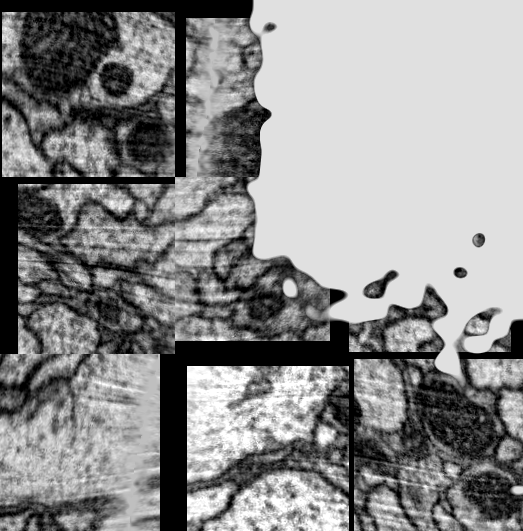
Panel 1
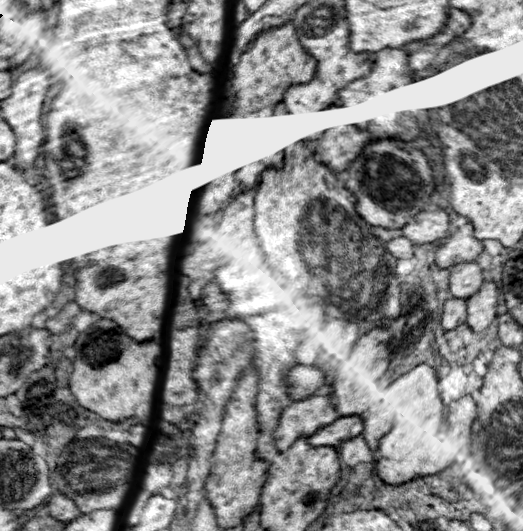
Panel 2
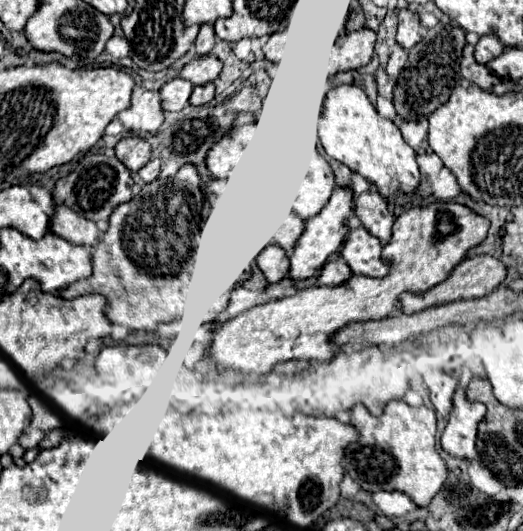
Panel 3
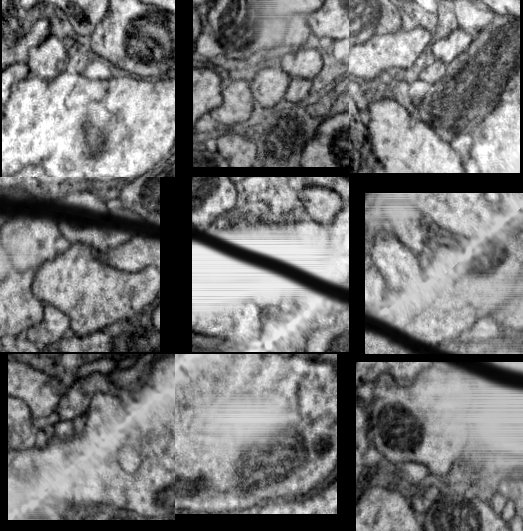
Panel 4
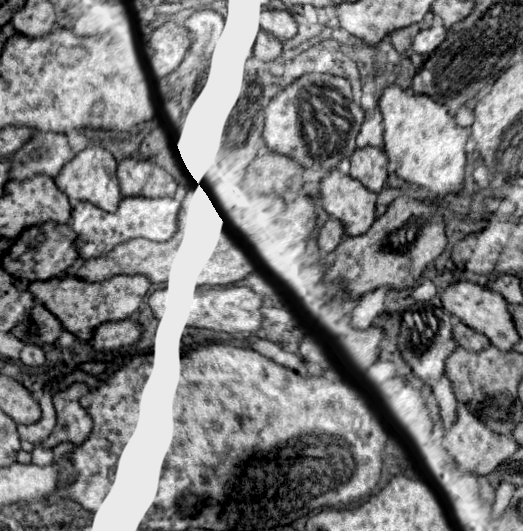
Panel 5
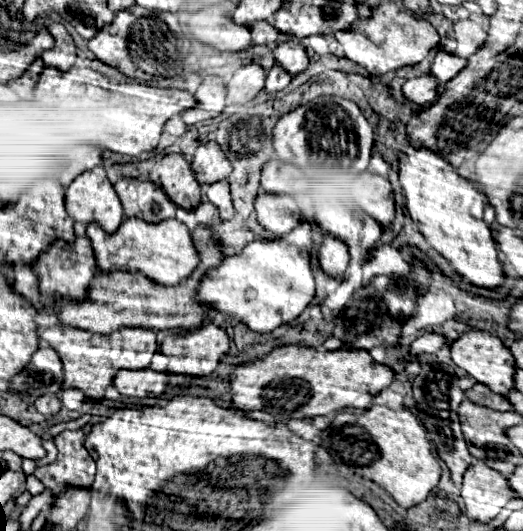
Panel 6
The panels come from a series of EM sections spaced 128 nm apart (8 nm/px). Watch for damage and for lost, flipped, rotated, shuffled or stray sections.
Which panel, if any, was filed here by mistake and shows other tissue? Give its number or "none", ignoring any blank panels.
none

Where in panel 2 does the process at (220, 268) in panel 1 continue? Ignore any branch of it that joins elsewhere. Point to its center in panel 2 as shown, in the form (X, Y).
(212, 300)

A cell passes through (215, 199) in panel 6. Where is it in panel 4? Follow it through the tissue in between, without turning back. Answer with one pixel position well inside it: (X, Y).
(256, 183)

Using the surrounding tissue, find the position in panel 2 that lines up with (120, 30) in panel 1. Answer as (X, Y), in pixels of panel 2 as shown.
(520, 183)

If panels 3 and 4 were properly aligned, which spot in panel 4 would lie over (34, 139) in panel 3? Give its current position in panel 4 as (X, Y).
(112, 144)

